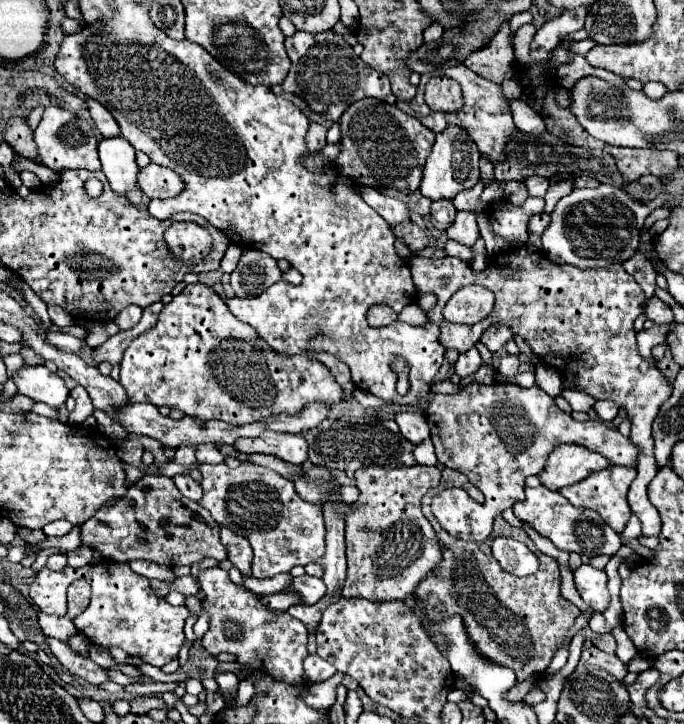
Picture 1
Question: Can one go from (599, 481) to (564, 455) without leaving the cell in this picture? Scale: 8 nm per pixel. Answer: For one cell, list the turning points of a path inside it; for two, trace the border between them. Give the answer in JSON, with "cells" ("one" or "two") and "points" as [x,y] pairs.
{"cells":"two","points":[[560,491],[561,488],[572,486],[584,480],[593,472],[607,468],[610,465]]}

